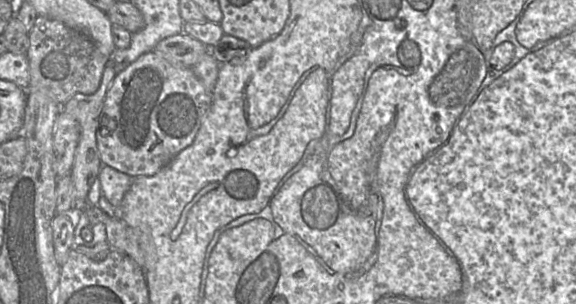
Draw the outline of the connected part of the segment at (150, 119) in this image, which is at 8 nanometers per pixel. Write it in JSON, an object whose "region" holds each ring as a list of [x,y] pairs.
{"region":[[[155,50],[118,72],[108,88],[96,142],[102,164],[131,177],[151,176],[194,141],[212,94],[192,68],[178,66]]]}

